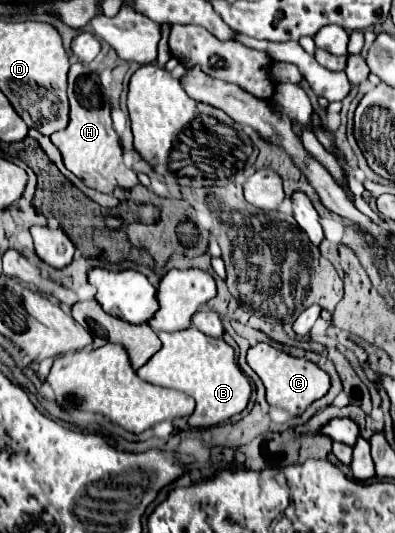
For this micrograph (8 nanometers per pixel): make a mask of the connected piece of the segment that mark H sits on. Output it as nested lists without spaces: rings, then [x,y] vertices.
[[[74,62],[70,68],[68,100],[70,100],[70,122],[66,130],[50,136],[52,144],[62,154],[64,166],[74,176],[78,176],[88,188],[94,188],[102,194],[112,194],[116,186],[126,190],[136,186],[138,184],[136,172],[126,168],[122,162],[122,150],[110,120],[110,102],[98,88],[98,76],[82,62]]]

